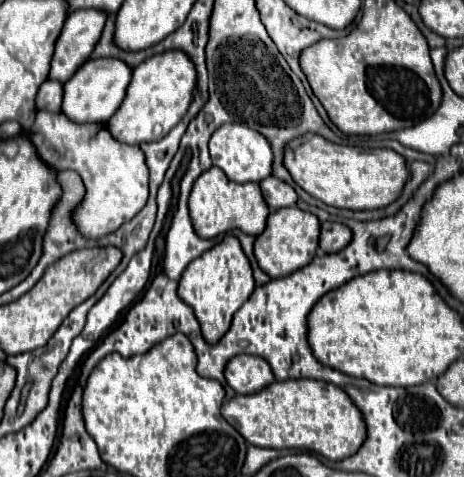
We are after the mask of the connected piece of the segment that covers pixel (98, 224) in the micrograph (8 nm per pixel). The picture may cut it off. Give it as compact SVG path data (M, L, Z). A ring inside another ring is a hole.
M38 111L36 121L30 129L30 141L36 145L40 157L54 165L54 169L64 171L72 169L76 171L84 185L86 185L86 197L80 203L80 207L74 211L74 221L78 225L78 231L90 239L100 239L112 231L116 231L122 223L130 221L148 201L148 165L142 149L138 145L126 145L112 137L108 125L104 123L74 123L64 113L50 113L50 111Z

